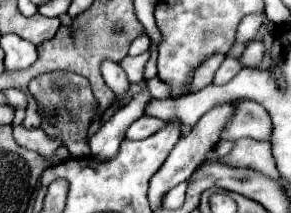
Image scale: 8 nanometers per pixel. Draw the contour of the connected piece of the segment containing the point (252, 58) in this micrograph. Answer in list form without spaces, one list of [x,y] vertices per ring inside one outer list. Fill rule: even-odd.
[[[253,40],[253,42],[249,42],[249,46],[245,48],[245,52],[243,52],[243,56],[239,58],[239,62],[241,62],[243,68],[259,68],[263,56],[265,56],[265,46],[263,46],[263,42]]]

